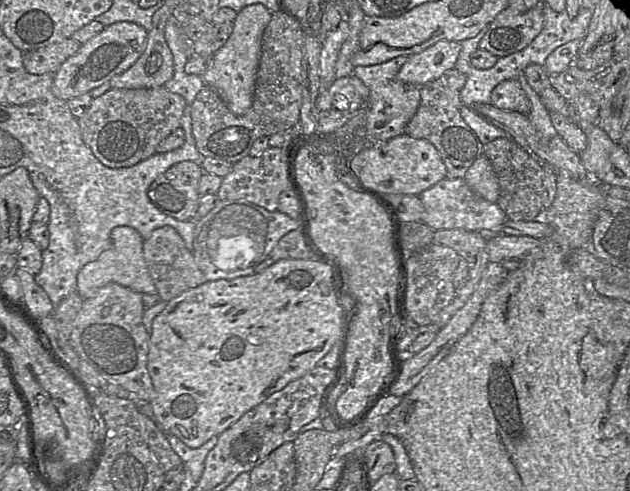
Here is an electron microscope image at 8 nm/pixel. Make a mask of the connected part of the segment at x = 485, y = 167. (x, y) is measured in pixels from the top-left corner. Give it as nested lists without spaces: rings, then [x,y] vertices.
[[[482,154],[467,170],[464,181],[470,189],[489,203],[499,197],[499,182],[490,160]]]

